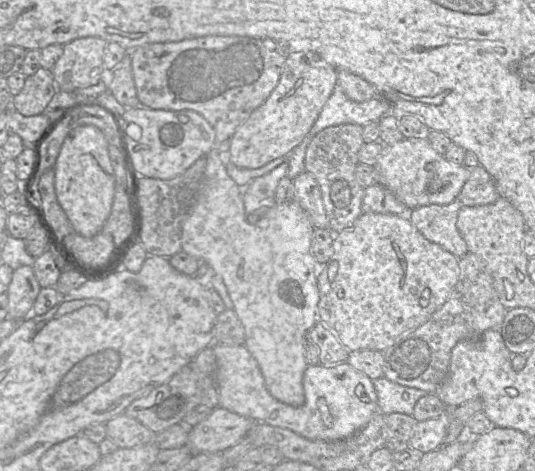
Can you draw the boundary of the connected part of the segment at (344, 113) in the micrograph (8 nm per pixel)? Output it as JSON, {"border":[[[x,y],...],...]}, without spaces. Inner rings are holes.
{"border":[[[336,85],[314,122],[309,138],[314,138],[317,133],[330,126],[352,123],[363,127],[371,121],[379,121],[390,112],[392,107],[384,98],[355,102]]]}

